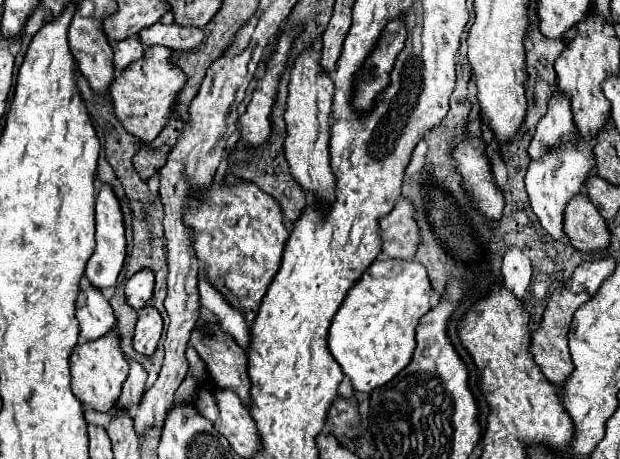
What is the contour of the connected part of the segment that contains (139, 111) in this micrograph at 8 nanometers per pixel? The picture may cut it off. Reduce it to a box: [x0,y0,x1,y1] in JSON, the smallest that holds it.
[109,46,185,144]

